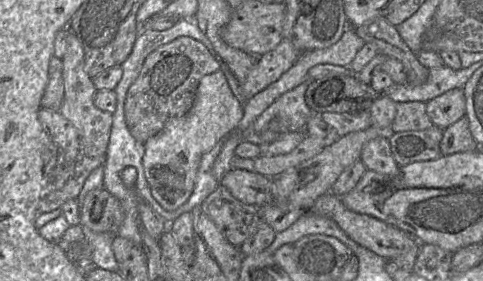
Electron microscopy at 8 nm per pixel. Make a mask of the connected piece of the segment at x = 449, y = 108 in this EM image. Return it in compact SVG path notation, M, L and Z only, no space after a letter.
M463 88L449 90L426 102L426 113L433 125L442 129L466 116L466 98Z

